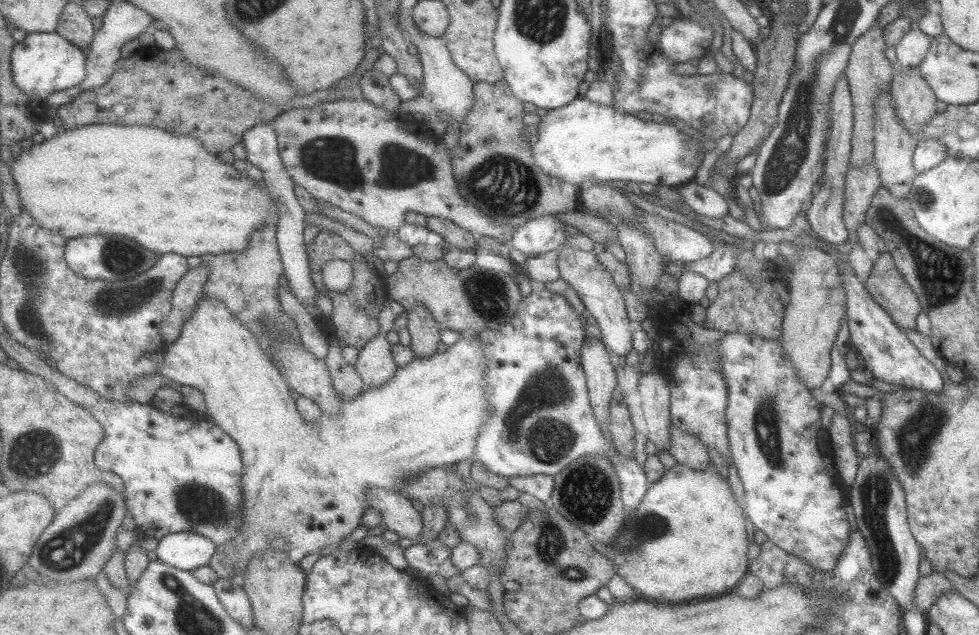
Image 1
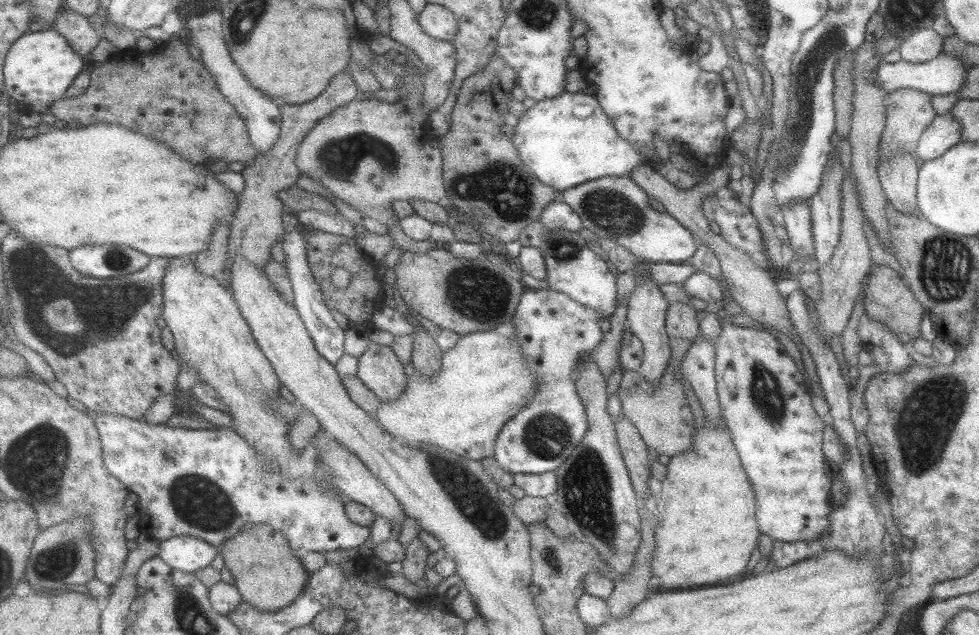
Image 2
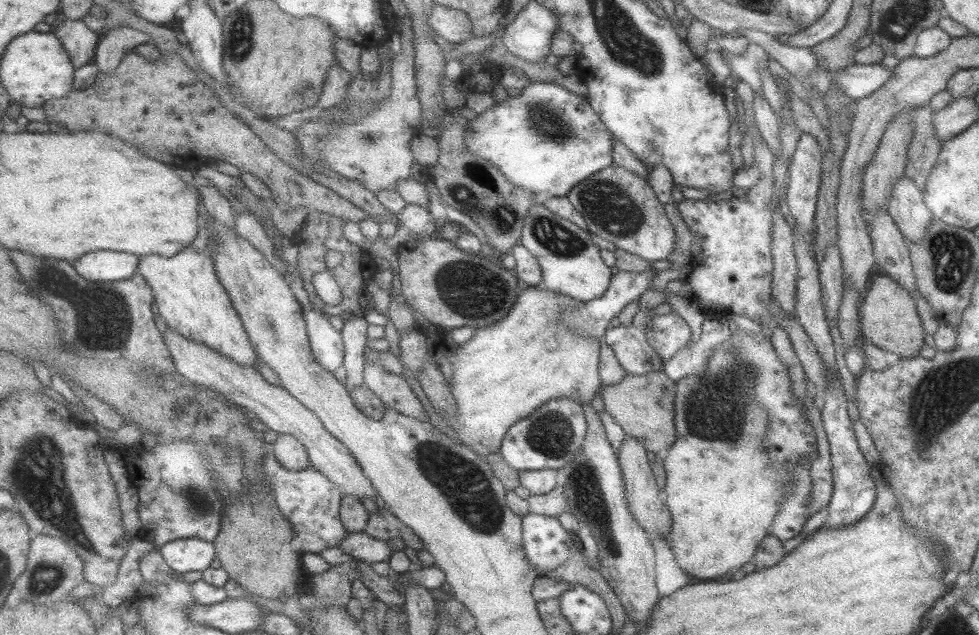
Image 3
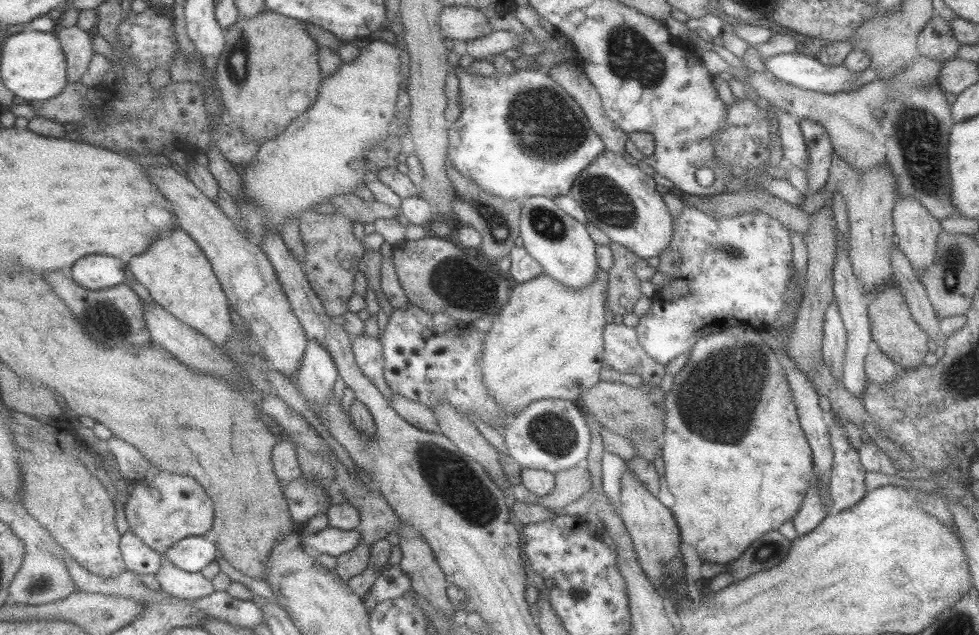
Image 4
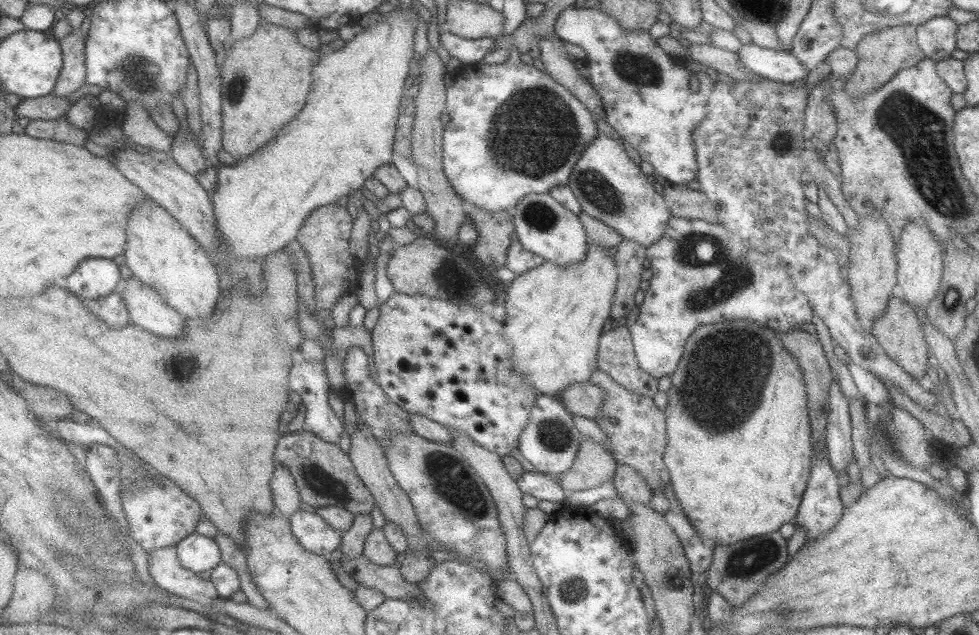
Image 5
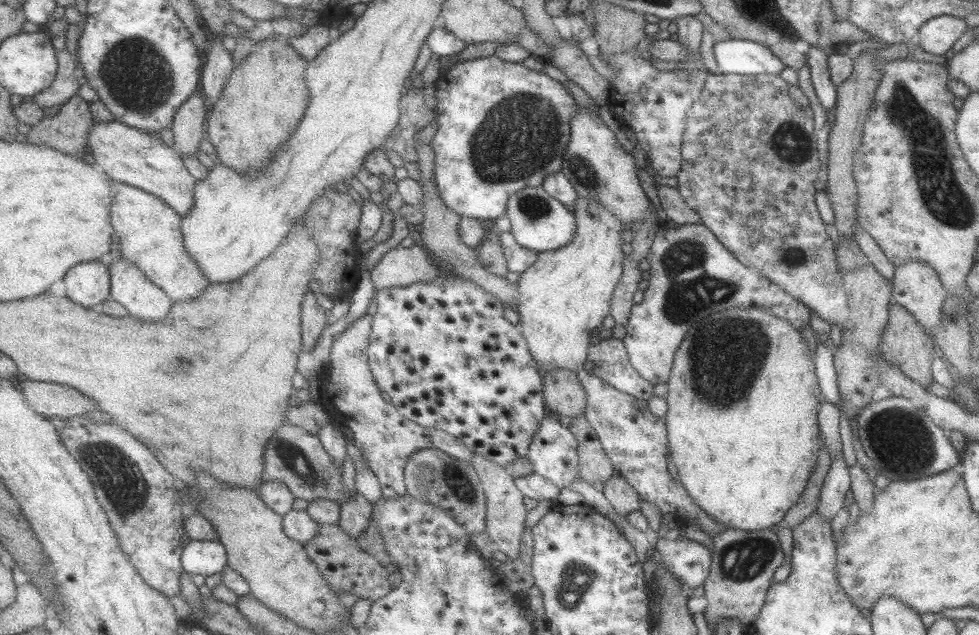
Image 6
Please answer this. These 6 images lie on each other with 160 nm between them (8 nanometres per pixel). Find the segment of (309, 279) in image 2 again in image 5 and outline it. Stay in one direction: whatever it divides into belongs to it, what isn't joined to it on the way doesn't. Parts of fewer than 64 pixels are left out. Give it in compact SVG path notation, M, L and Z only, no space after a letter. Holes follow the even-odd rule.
M325 362L319 363L302 363L295 365L291 370L290 387L292 390L302 397L303 403L307 408L305 416L305 427L313 431L314 434L326 442L339 445L341 442L341 434L345 433L345 425L341 417L335 414L335 410L329 404L329 378L325 374Z

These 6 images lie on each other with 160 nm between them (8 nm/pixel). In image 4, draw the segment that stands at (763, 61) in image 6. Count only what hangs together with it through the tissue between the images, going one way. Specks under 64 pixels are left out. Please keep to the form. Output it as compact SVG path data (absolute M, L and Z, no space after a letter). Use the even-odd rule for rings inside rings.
M803 53L774 54L767 57L761 65L779 80L820 93L849 92L860 87L857 86L857 83L854 84L857 72L847 70L842 64L834 66L822 65L815 57L808 57Z

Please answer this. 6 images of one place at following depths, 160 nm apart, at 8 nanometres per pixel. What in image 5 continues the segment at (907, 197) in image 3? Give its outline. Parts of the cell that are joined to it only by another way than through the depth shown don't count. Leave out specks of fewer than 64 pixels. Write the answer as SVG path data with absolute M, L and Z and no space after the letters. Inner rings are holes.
M910 222L900 234L895 258L896 284L901 288L903 302L915 308L919 314L924 313L927 304L935 297L940 283L944 259L943 246L938 244L933 233L926 226L918 222Z

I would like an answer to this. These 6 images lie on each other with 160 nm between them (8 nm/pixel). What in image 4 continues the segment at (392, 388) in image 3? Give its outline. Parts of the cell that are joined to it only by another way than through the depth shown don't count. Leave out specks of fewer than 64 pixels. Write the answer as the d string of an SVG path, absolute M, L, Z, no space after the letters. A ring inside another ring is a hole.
M394 394L391 406L395 407L395 410L413 426L421 427L423 430L429 430L433 433L442 432L442 426L438 421L436 412L430 406L425 406L400 394Z

